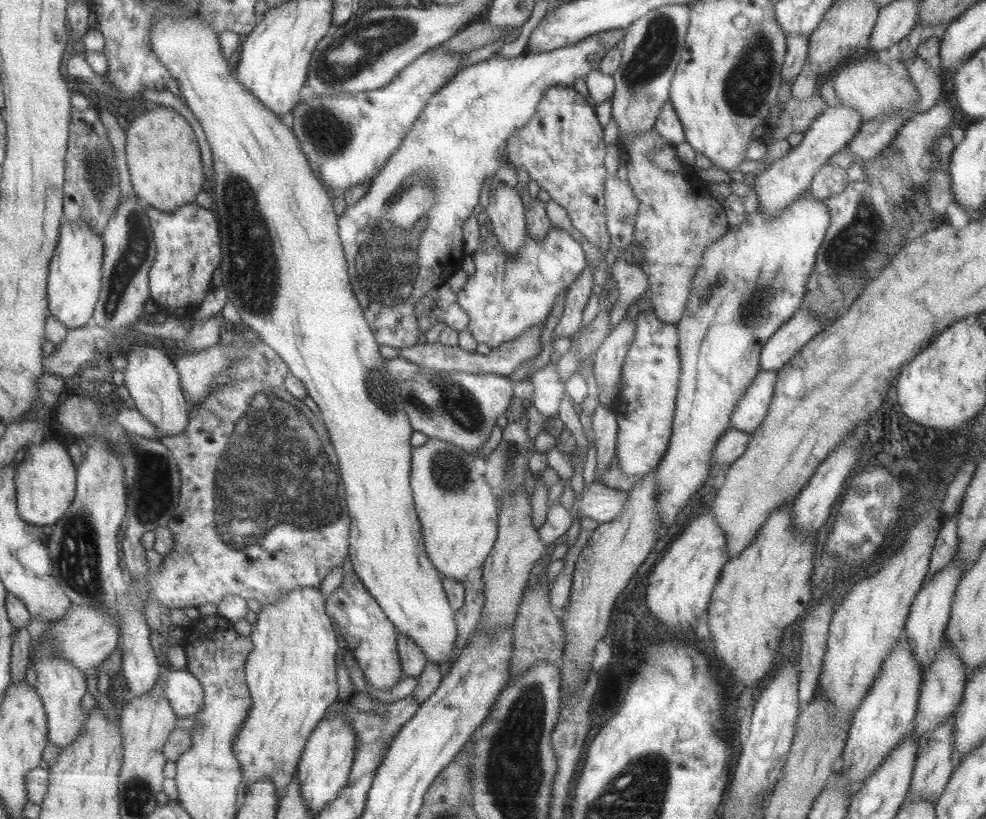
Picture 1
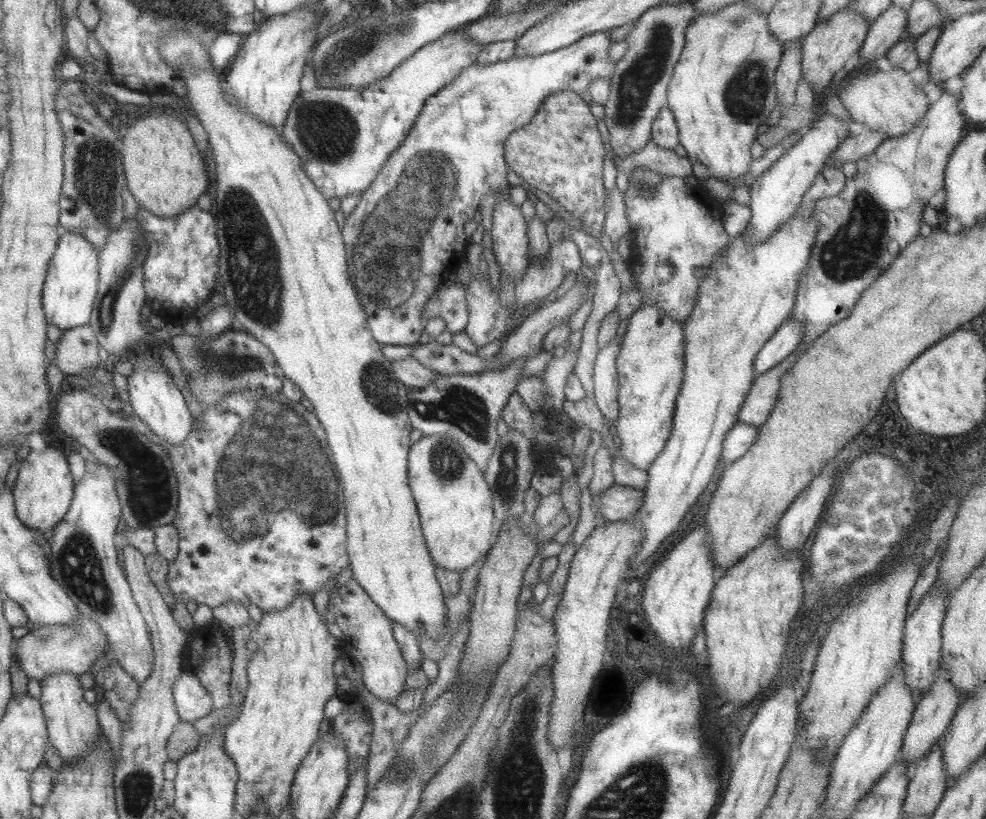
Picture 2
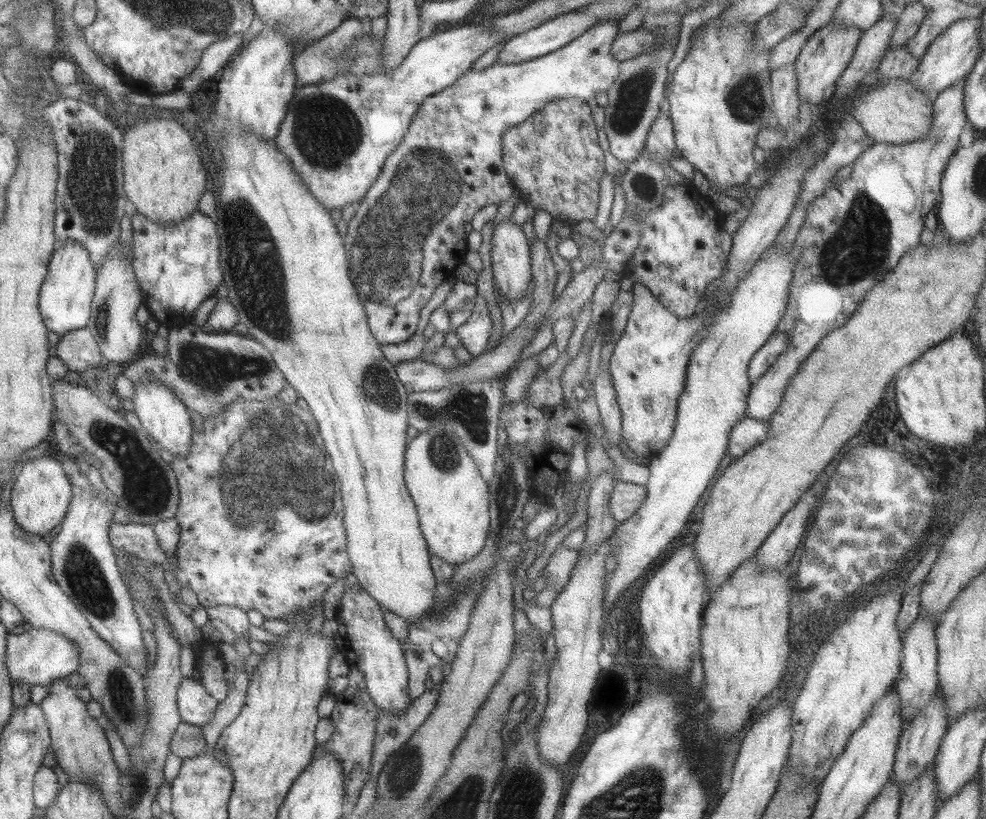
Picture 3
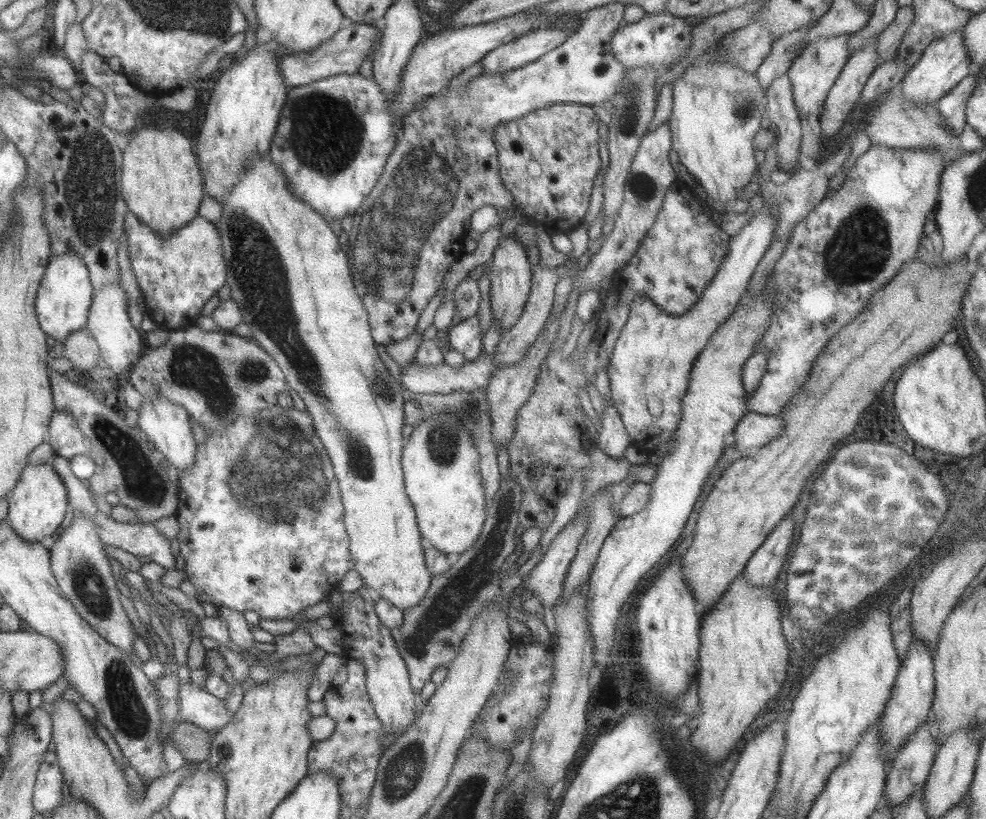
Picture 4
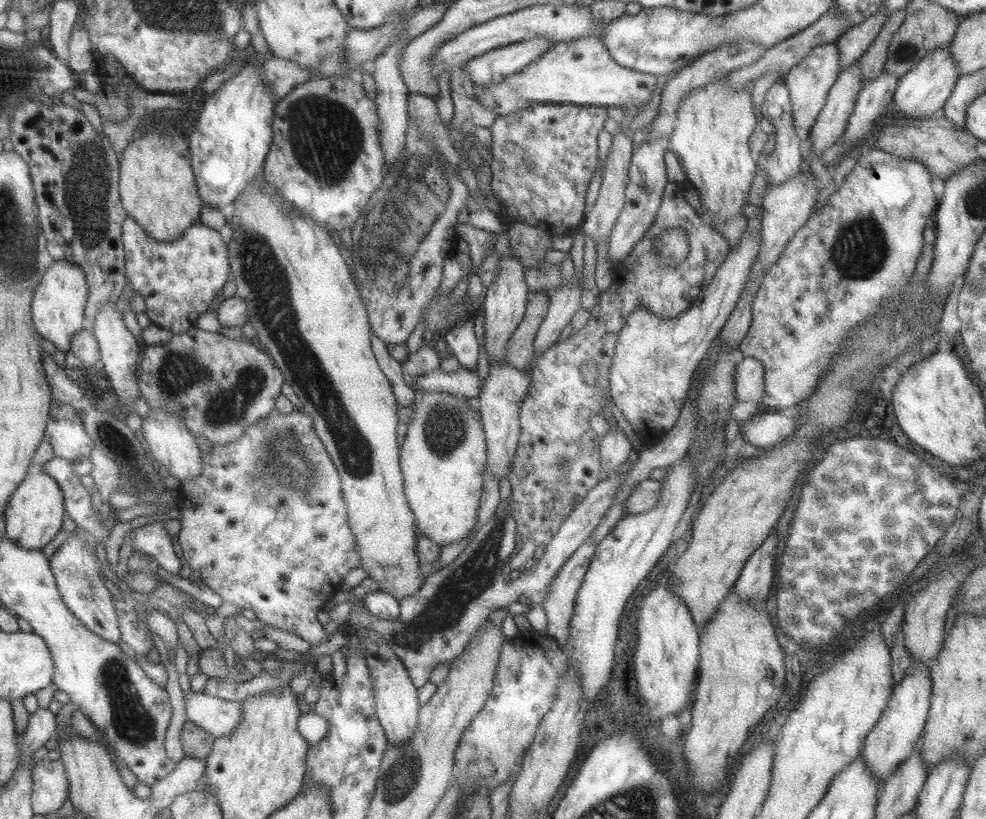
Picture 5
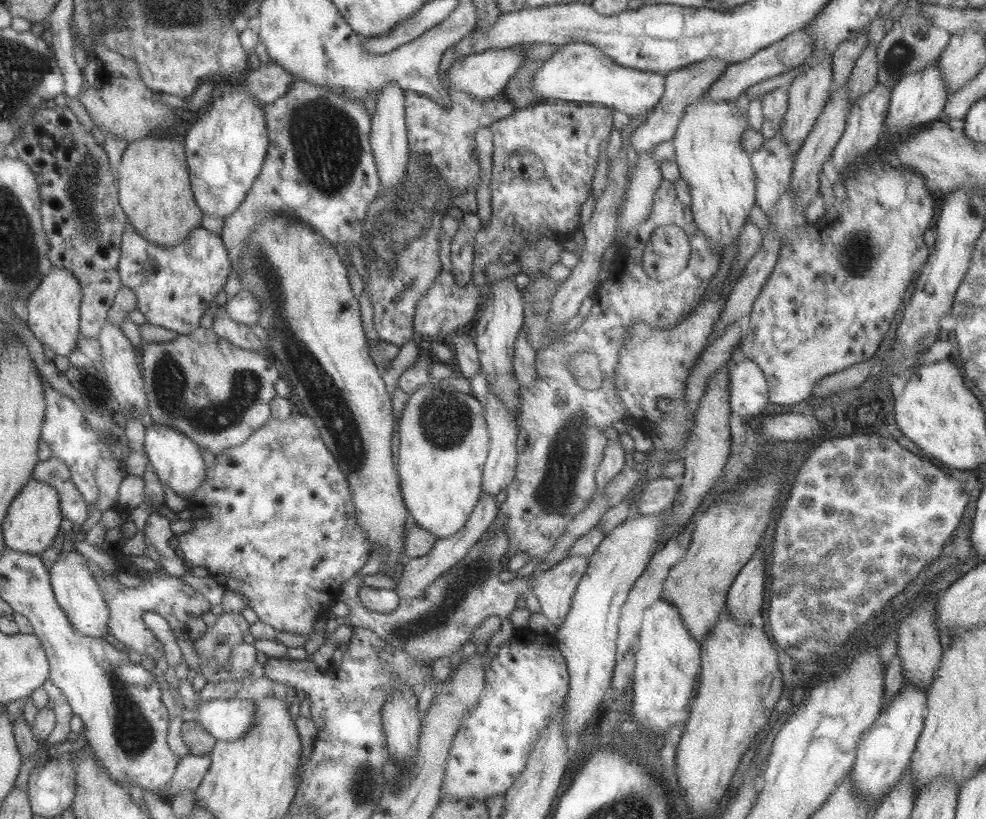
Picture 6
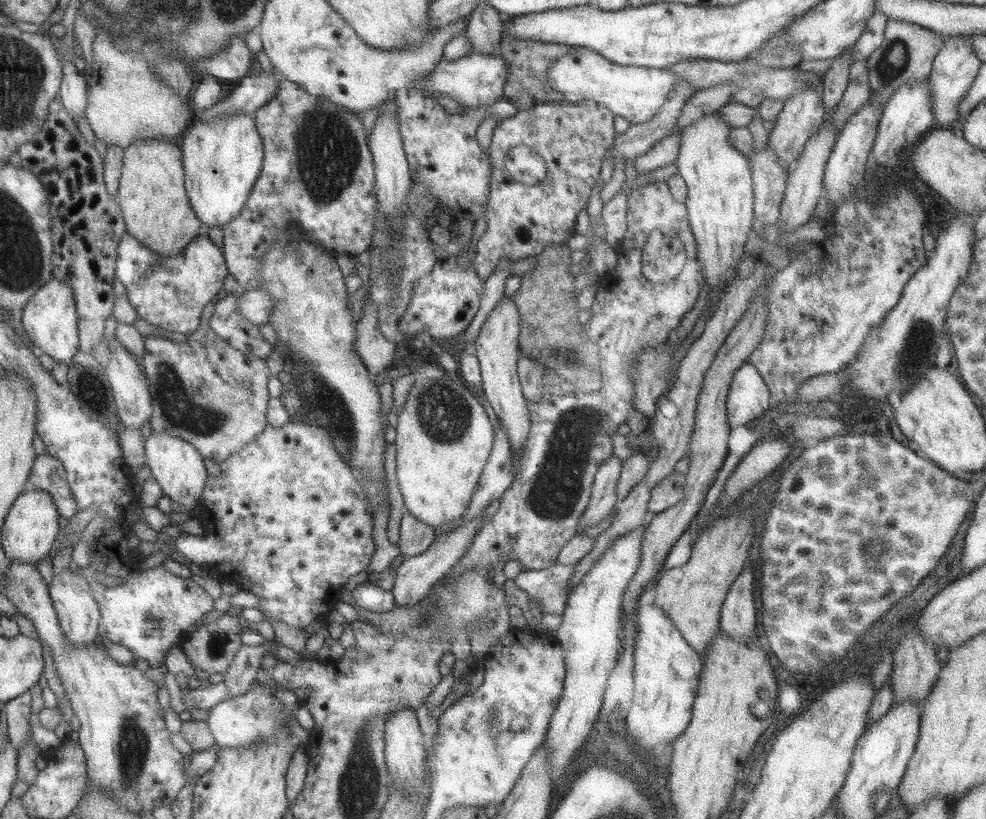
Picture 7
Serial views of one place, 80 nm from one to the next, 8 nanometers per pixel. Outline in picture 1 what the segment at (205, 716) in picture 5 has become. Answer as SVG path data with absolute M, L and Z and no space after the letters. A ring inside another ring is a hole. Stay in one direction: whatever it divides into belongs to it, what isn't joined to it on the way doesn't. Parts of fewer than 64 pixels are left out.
M170 669L164 675L164 693L176 716L197 716L204 705L201 683L187 670Z

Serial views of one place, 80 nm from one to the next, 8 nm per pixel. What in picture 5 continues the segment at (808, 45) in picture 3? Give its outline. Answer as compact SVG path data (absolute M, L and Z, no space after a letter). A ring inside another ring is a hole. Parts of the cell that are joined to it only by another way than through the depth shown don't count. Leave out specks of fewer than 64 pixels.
M834 42L814 46L799 64L792 66L784 74L784 85L787 87L792 108L791 118L794 128L805 128L815 122L820 108L826 101L831 85L835 82L838 69L838 50Z

